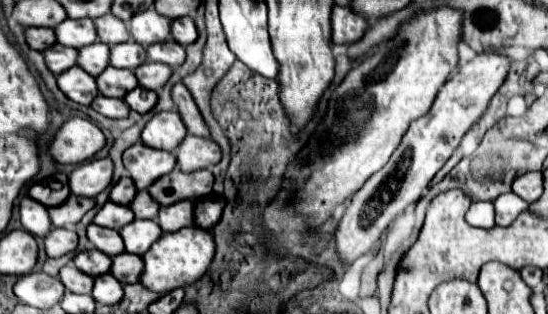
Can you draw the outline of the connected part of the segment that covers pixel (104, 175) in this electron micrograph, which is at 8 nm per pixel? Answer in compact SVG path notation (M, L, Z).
M108 157L84 161L68 175L68 187L74 195L96 197L100 191L104 191L110 185L112 169L114 167Z

